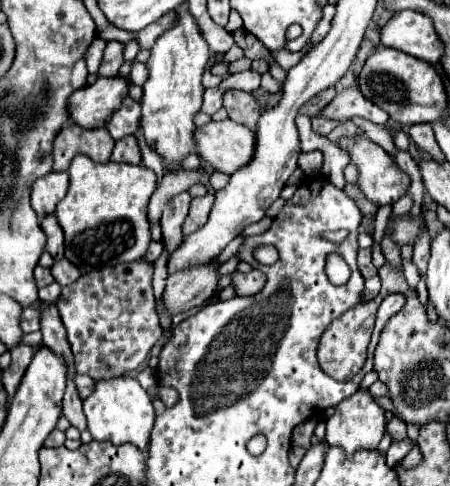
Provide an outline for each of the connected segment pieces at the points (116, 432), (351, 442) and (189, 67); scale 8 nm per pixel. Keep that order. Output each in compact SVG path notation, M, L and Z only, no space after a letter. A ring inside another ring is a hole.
M132 377L96 381L96 391L84 399L84 415L88 419L88 431L96 441L110 441L114 445L132 443L138 449L148 449L150 431L154 427L154 407L150 395Z
M358 389L352 397L336 405L334 415L326 421L326 443L342 447L352 453L360 447L378 447L386 427L386 411L378 405L376 397L368 389Z
M180 5L176 13L178 25L160 35L152 47L152 55L148 59L150 79L144 85L144 97L140 101L144 139L148 147L164 159L166 173L170 173L172 167L178 167L196 149L194 117L202 107L202 73L210 57L208 43L200 35L194 17L188 13L188 7Z

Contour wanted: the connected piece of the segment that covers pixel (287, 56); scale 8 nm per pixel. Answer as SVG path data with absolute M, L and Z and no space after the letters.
M308 45L302 49L302 51L298 51L298 53L288 53L288 51L280 51L280 55L272 55L274 59L276 59L276 63L278 65L282 65L286 71L290 69L290 67L294 67L302 57L304 57L304 53L306 53L306 49L308 49Z

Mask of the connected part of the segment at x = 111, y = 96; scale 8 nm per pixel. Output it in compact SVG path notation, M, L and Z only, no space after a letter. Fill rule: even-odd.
M98 77L88 87L70 97L70 117L80 127L104 127L124 97L128 97L128 77Z

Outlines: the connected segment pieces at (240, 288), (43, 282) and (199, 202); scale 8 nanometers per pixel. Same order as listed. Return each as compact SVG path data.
M258 269L250 271L250 273L236 273L232 279L238 295L256 295L264 289L266 285L266 275Z
M38 265L38 267L34 269L34 277L36 277L38 287L46 287L46 285L50 285L50 283L54 281L50 269L48 269L48 267L42 267L42 265Z
M204 195L204 197L196 197L192 201L192 207L190 207L190 213L182 225L182 231L184 235L190 235L194 231L198 231L200 227L204 227L204 223L208 221L208 215L210 215L210 209L212 209L212 203L214 203L214 197L212 195Z

